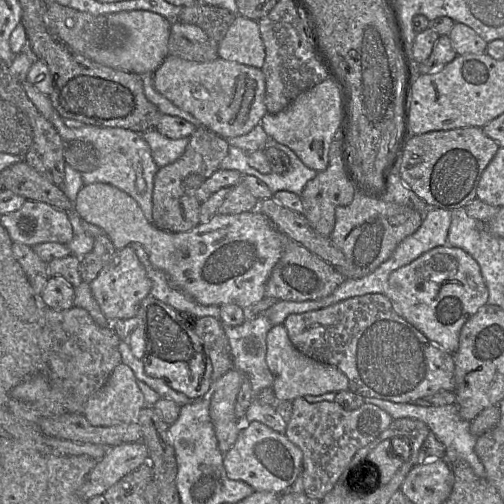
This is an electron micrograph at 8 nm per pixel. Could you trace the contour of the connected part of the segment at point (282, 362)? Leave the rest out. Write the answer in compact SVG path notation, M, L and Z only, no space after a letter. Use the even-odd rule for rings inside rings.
M282 324L274 325L266 335L266 363L273 376L272 391L279 401L292 401L305 395L321 394L349 390L349 380L339 369L314 360L299 352L289 340Z

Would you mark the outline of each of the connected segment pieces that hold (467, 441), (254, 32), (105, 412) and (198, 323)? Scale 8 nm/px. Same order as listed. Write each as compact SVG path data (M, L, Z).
M364 398L364 402L373 404L384 410L393 420L411 418L425 423L436 438L444 444L446 448L444 459L450 465L454 465L455 463L467 464L471 467L476 476L486 478L484 467L474 450L477 437L470 432L471 421L461 418L456 404L439 407L424 407L415 404L395 403L378 398Z
M237 15L224 38L218 43L218 56L255 68L262 68L265 47L258 22Z
M121 362L115 367L104 386L88 399L83 415L94 426L113 426L137 421L140 411L146 405L132 369Z
M210 316L195 318L192 330L199 337L204 353L211 363L211 380L215 383L233 368L230 345L222 323Z

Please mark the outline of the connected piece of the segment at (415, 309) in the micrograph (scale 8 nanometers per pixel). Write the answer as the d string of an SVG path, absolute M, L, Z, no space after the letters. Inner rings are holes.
M435 247L391 273L384 295L397 313L427 339L454 354L463 325L488 302L488 289L478 263L461 248Z

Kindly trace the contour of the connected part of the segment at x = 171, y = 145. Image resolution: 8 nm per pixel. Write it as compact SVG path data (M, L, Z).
M155 129L140 134L148 143L153 160L159 168L179 159L185 152L189 142L189 137L171 139L163 136Z

